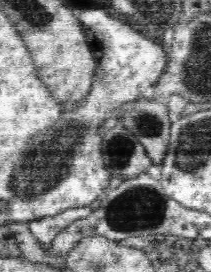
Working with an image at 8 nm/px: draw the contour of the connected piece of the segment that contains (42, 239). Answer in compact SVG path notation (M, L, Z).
M90 206L69 208L57 215L42 217L35 221L28 222L31 233L37 238L43 251L48 251L50 241L65 227L71 225L73 221L83 219L91 215L93 209Z

